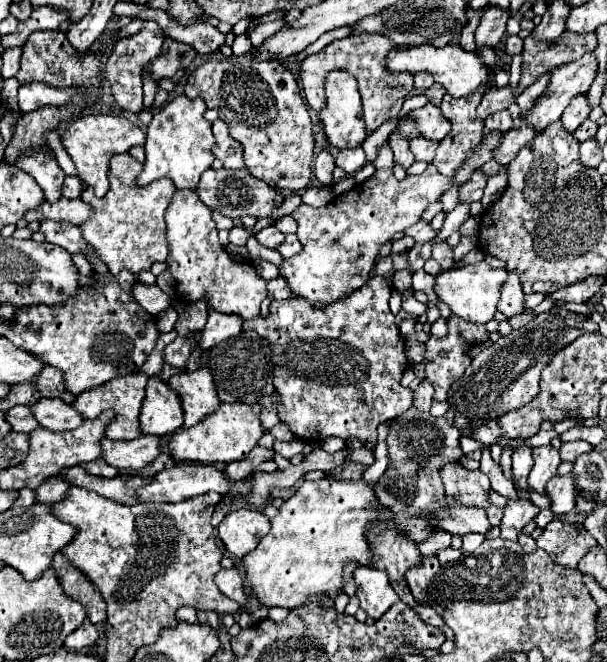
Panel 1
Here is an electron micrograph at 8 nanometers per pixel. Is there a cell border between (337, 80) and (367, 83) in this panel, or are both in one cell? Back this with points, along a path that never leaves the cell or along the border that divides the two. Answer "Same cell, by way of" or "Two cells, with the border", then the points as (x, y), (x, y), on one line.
Two cells, with the border (318, 115), (327, 105), (325, 84), (328, 75), (335, 70), (348, 72), (357, 79), (363, 105), (363, 118), (365, 119), (366, 131), (369, 134)

